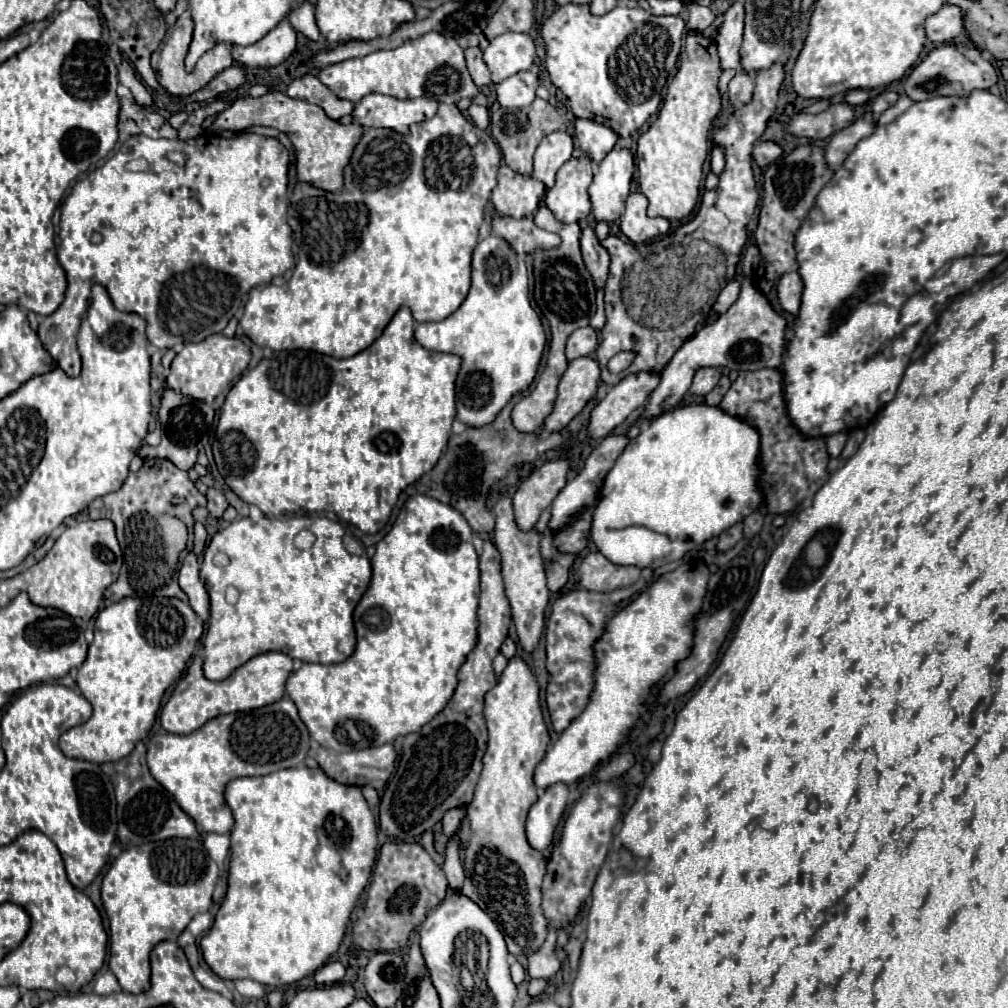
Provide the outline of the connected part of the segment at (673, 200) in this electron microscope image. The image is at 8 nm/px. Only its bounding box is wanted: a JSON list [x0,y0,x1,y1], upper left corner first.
[636,32,722,220]

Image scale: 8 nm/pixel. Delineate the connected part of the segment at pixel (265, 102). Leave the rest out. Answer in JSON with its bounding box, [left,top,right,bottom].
[214,90,364,192]

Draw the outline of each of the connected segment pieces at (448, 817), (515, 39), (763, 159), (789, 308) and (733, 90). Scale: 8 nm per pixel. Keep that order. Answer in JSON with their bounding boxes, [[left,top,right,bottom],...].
[[442,808,464,836],[484,32,536,84],[752,142,782,168],[778,272,802,316],[728,70,754,104]]

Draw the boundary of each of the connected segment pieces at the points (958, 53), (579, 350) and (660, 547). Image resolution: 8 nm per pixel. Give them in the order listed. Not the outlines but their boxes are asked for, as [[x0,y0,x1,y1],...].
[[904,44,998,102],[566,326,598,360],[590,406,760,568]]

